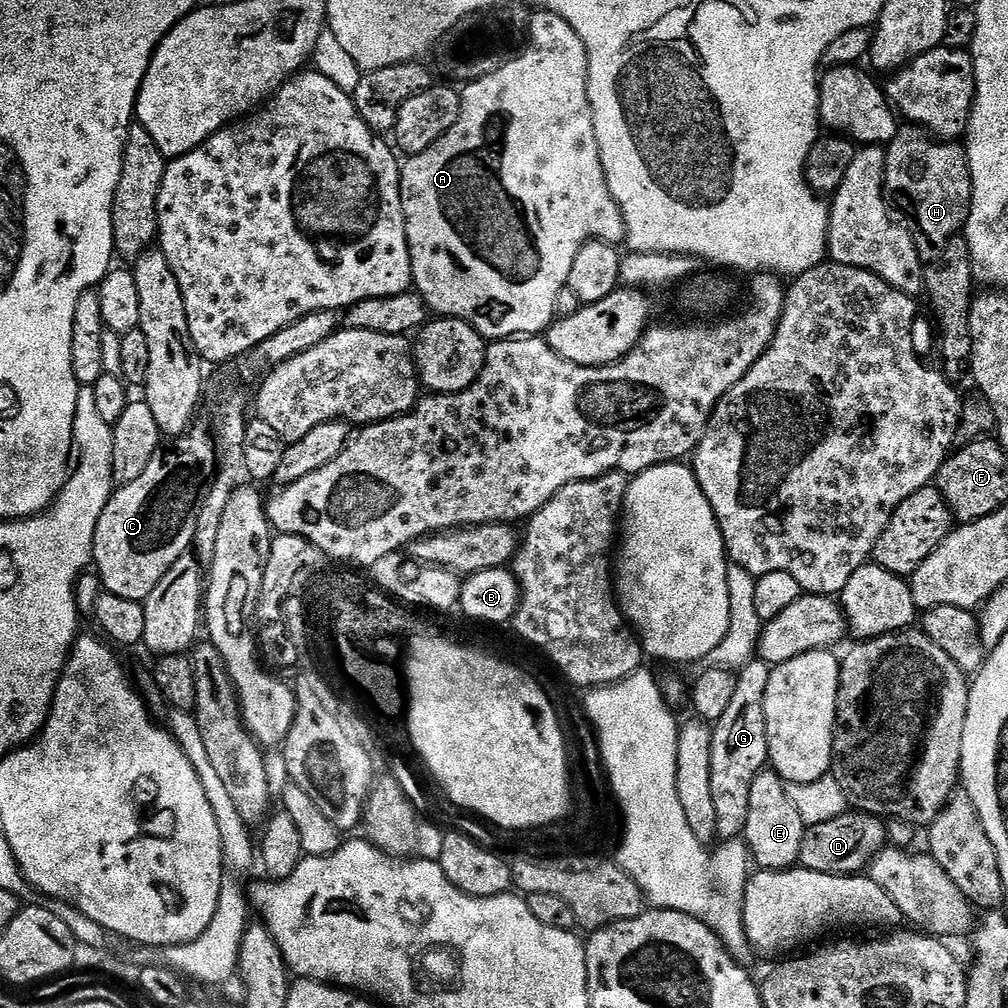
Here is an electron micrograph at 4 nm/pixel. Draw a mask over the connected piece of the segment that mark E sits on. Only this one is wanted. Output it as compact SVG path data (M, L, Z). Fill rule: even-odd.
M771 770L758 773L754 786L750 786L750 814L743 835L751 859L757 860L761 869L791 869L799 861L805 831L802 816L787 793L786 781Z

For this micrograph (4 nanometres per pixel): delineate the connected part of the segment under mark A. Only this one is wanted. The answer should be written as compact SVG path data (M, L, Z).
M543 10L537 11L527 21L527 34L528 45L524 52L518 53L513 60L505 59L494 74L486 74L480 80L463 85L458 122L454 122L447 134L434 142L434 146L422 150L416 156L407 157L400 169L400 197L415 291L419 292L437 317L465 320L481 336L492 342L547 333L557 319L558 296L568 287L570 266L574 266L578 250L582 250L582 246L590 240L605 240L608 244L619 245L628 234L622 210L618 202L614 202L614 194L610 194L608 179L602 170L598 138L594 134L592 107L588 101L588 55L582 38L578 38L570 22L558 14Z

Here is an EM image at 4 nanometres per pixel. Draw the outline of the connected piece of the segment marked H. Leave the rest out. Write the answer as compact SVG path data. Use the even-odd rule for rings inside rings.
M904 126L896 133L896 137L886 145L886 174L884 190L891 203L905 216L908 233L914 238L916 249L921 260L935 262L946 250L946 246L954 237L961 235L968 222L972 205L972 175L968 165L968 153L956 142L937 142L923 127Z

